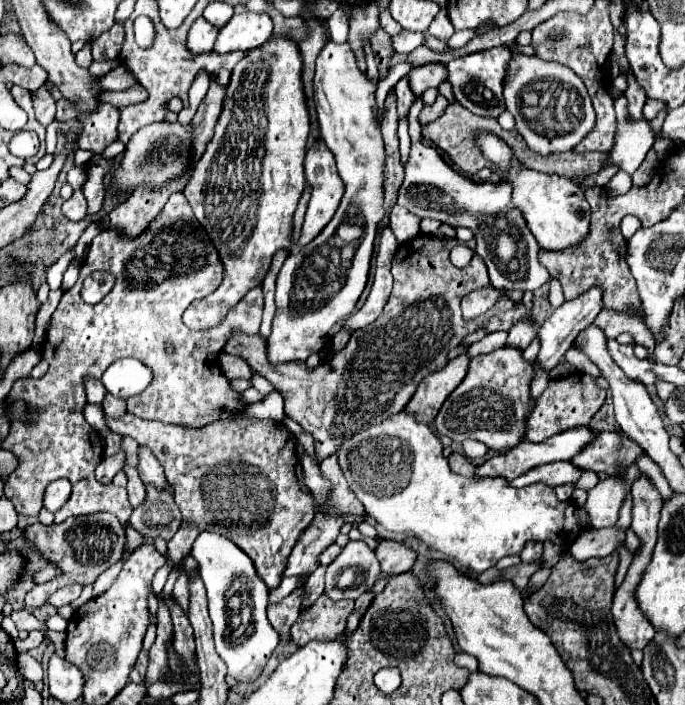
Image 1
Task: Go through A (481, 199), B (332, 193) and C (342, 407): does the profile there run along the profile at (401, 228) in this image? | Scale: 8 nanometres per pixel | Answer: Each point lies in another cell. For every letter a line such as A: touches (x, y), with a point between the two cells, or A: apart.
A: touches (408, 210)
B: apart
C: touches (410, 239)

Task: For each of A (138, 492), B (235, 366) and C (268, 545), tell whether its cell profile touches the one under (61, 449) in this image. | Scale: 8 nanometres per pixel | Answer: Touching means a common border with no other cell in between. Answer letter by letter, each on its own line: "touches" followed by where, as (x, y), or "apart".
A: touches (129, 498)
B: touches (220, 367)
C: touches (171, 423)

